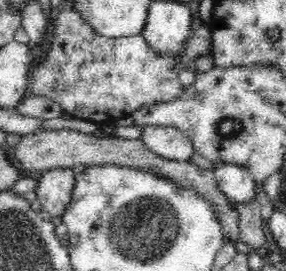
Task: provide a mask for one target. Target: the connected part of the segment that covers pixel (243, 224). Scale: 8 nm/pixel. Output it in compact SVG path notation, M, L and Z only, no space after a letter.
M256 182L256 197L237 206L240 223L239 241L250 245L252 249L260 249L266 242L266 233L262 227L261 206L258 203L258 194L263 190L263 183Z

